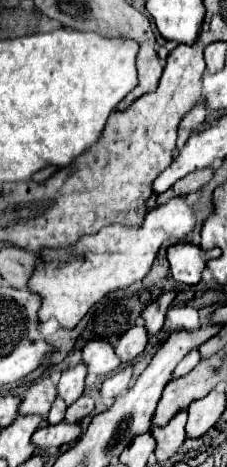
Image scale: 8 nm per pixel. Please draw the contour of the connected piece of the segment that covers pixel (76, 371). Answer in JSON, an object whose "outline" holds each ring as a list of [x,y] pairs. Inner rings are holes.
{"outline":[[[79,363],[77,367],[73,369],[67,369],[63,371],[61,379],[59,379],[59,385],[57,385],[57,395],[67,403],[75,403],[81,395],[83,395],[83,381],[85,381],[85,373],[87,373],[87,367],[83,363]]]}

